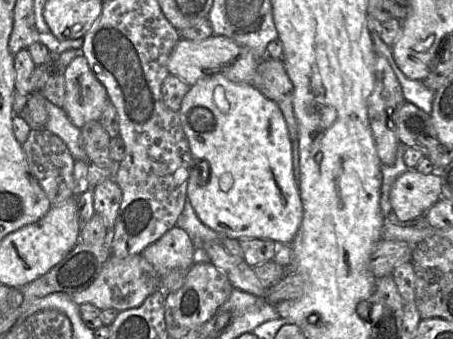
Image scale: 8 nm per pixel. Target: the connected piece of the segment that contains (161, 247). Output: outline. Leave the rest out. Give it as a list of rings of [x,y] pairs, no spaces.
[[[176,225],[148,245],[141,254],[154,267],[160,278],[163,278],[174,269],[188,270],[192,266],[195,262],[195,245],[189,234]]]

